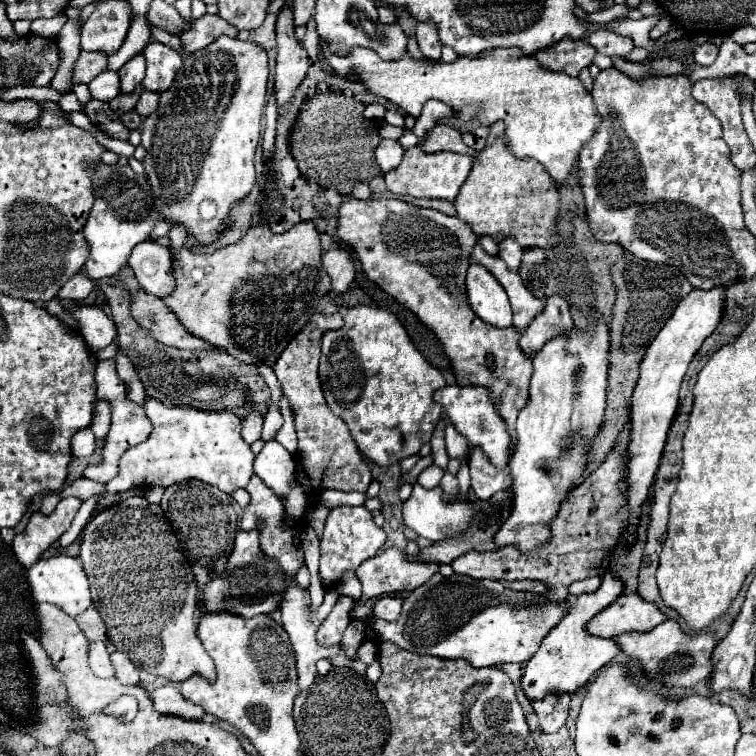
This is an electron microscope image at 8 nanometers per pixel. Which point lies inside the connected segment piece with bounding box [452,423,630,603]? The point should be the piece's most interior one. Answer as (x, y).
(584, 533)

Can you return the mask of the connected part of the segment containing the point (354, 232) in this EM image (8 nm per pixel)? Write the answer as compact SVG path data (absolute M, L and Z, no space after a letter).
M348 199L340 205L338 211L338 225L336 225L338 237L348 243L354 253L358 255L364 273L388 295L392 295L396 301L406 305L410 311L418 315L418 319L428 325L436 337L440 339L446 357L452 363L452 371L456 375L458 385L480 385L486 387L490 393L490 401L494 403L496 411L504 419L508 431L510 431L510 455L516 447L516 417L522 405L526 405L528 397L528 383L532 373L532 359L520 349L518 345L518 331L516 329L500 329L484 323L476 313L472 313L468 301L466 301L466 269L468 269L468 255L470 249L476 245L478 237L468 229L468 225L462 225L458 217L444 215L434 209L422 209L408 205L400 199Z

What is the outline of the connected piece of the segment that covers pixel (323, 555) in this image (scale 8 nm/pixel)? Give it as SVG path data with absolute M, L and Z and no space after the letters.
M342 505L332 509L332 513L326 519L326 527L324 527L324 535L320 541L320 579L326 587L332 587L340 581L342 573L348 569L358 569L358 565L370 557L374 557L382 545L386 541L386 533L384 529L380 529L374 519L372 513L360 505L360 507L350 507L350 505Z

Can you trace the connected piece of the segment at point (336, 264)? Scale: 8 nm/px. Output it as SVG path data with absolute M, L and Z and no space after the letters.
M330 249L322 257L322 265L332 281L330 293L334 293L334 295L344 293L354 279L354 261L352 261L350 253L346 249Z

